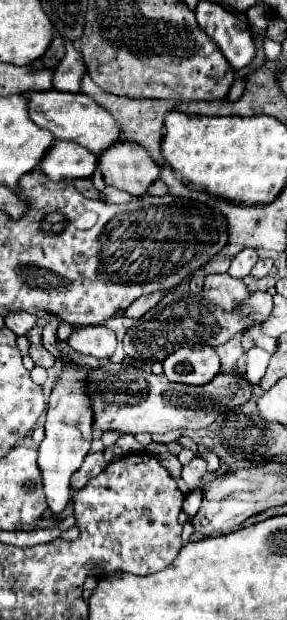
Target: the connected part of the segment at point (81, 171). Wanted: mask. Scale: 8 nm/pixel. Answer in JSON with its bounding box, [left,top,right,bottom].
[40,141,96,181]

